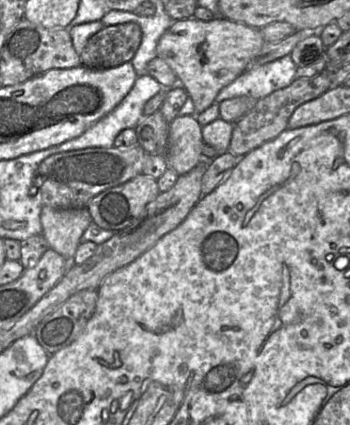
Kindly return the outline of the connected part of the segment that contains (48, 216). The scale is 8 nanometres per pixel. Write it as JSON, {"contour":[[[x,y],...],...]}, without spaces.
{"contour":[[[43,206],[42,235],[49,247],[71,261],[92,218],[86,207],[56,209]]]}

